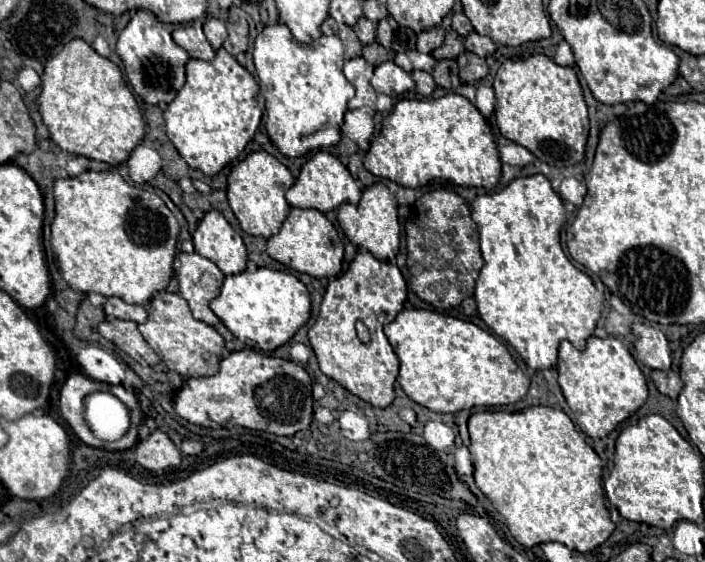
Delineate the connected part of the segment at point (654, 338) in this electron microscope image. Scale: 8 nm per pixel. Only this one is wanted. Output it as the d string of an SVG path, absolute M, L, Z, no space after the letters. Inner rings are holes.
M634 323L632 333L636 335L636 343L634 343L636 361L644 363L650 369L668 371L670 361L672 361L672 357L670 357L672 351L670 351L666 335L644 323Z

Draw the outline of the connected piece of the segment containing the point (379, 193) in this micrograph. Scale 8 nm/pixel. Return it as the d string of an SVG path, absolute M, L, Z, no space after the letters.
M376 183L376 185L368 187L358 205L352 205L352 203L340 205L336 219L352 245L374 253L374 257L378 257L382 261L394 259L394 255L398 251L398 243L400 243L400 223L398 223L396 197L388 191L386 185Z

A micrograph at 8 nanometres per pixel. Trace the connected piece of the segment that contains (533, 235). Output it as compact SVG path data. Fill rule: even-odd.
M544 175L514 179L500 193L478 195L472 201L472 219L478 225L480 249L484 267L476 279L474 299L480 318L498 337L510 343L518 355L532 369L556 367L556 353L560 341L568 339L576 349L584 349L586 339L594 333L600 319L602 295L596 291L592 279L576 269L562 251L560 227L566 219L562 199L554 193Z

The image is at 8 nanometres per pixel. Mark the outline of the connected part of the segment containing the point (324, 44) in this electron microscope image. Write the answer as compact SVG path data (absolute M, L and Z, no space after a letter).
M268 25L254 41L254 65L264 89L266 99L266 131L284 157L302 157L312 149L330 147L340 141L340 125L346 113L348 101L354 97L354 87L342 73L344 45L336 35L322 35L310 45L298 43L286 25Z

